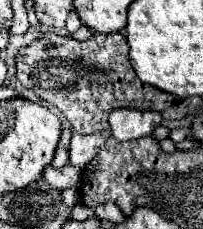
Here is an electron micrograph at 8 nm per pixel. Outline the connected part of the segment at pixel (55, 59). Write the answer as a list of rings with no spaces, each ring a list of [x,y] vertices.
[[[120,31],[108,35],[94,33],[86,41],[44,33],[32,45],[18,51],[16,77],[26,89],[34,91],[40,99],[60,109],[80,135],[108,131],[108,115],[118,107],[158,111],[168,115],[170,95],[140,81],[128,63],[128,51],[130,47]]]

